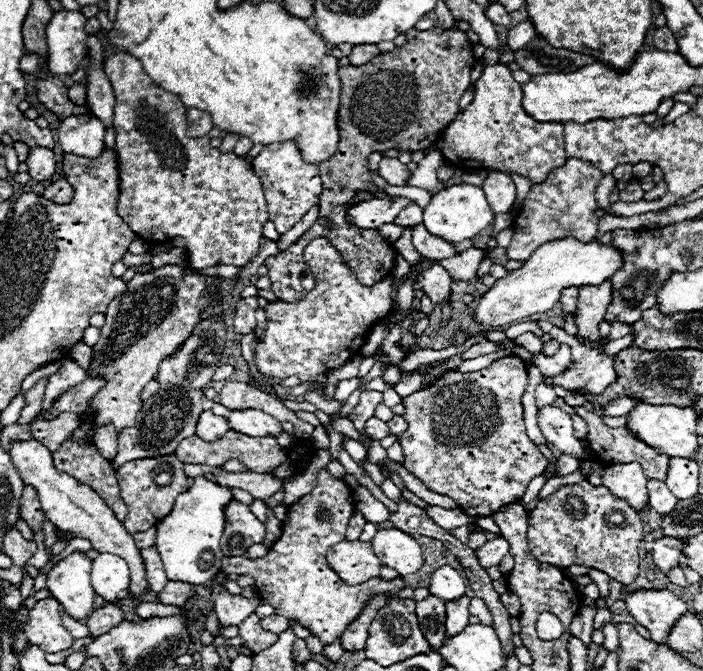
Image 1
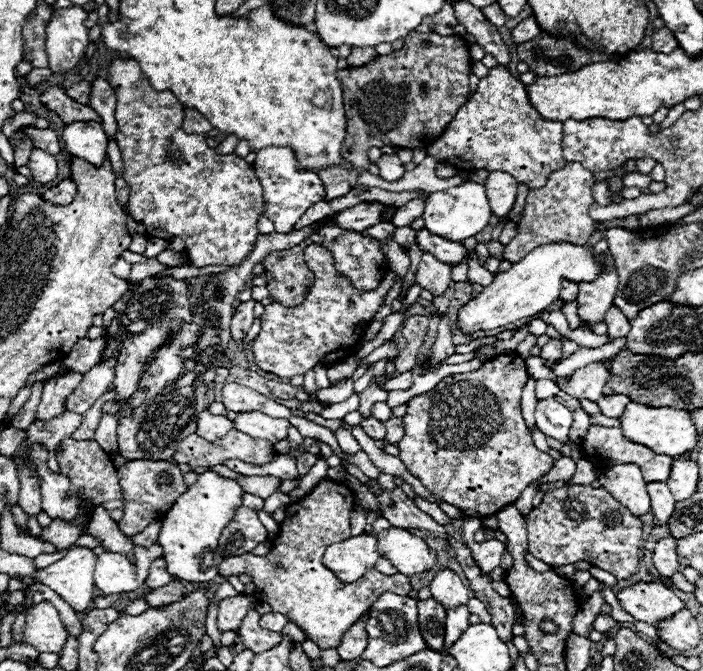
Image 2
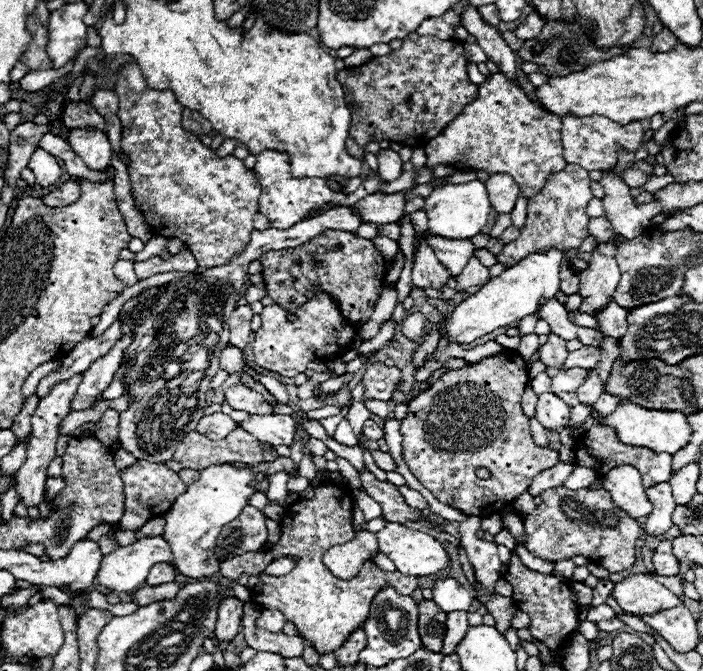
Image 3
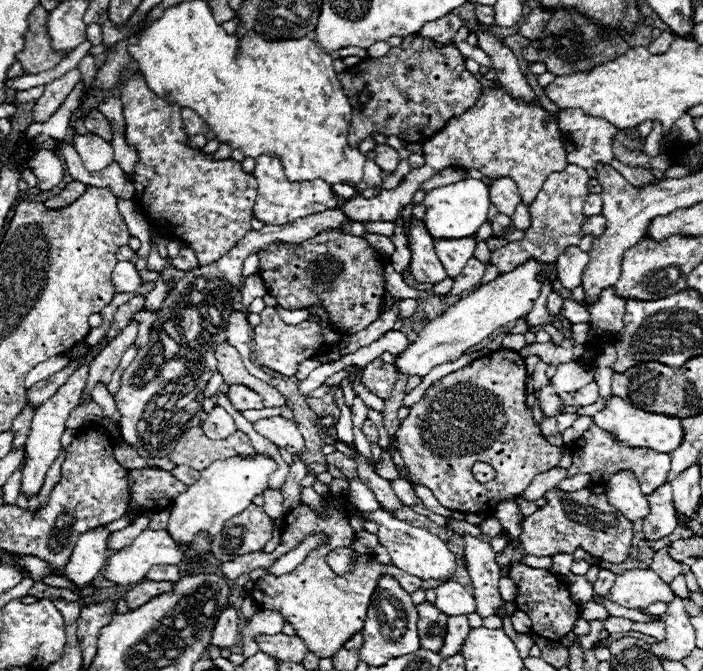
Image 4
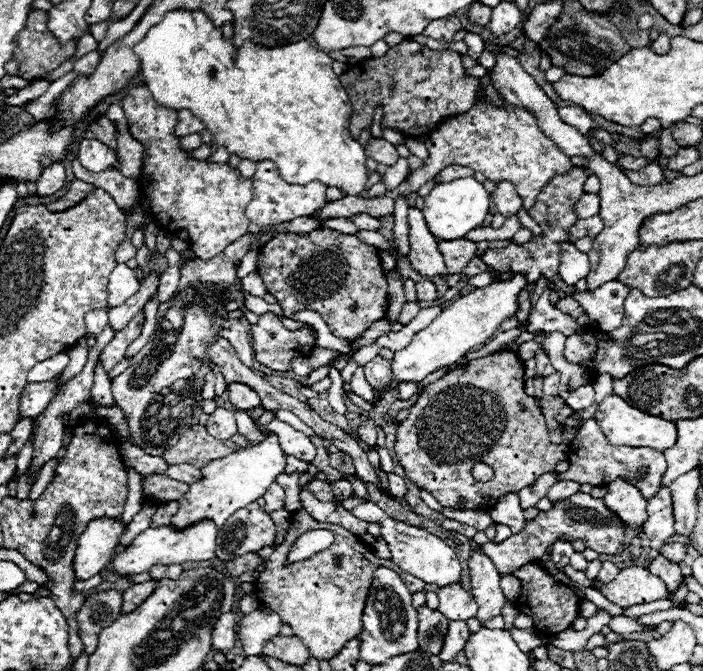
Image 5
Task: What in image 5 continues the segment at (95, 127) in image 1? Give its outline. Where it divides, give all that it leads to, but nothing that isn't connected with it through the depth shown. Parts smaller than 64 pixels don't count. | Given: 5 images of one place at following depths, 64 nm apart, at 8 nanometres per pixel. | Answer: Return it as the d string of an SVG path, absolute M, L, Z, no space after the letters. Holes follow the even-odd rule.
M82 140L78 148L80 164L90 172L102 172L112 164L118 164L114 152L98 140Z

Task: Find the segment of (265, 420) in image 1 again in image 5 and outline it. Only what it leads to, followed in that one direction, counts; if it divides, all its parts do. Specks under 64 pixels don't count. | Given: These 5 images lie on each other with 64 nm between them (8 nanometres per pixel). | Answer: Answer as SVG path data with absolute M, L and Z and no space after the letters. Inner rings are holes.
M276 418L270 424L262 426L262 432L264 430L276 432L278 438L280 438L280 446L290 456L296 456L298 460L304 460L304 462L312 462L316 458L316 446L312 444L312 440L306 434L294 430L290 424L286 424L286 422Z

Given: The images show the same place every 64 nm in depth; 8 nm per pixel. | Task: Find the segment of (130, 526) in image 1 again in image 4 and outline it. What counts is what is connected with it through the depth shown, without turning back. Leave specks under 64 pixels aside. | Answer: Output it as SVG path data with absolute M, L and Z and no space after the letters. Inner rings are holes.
M148 468L148 470L130 470L128 472L130 498L134 506L134 516L144 512L158 512L168 508L182 492L186 484L176 480L170 472Z

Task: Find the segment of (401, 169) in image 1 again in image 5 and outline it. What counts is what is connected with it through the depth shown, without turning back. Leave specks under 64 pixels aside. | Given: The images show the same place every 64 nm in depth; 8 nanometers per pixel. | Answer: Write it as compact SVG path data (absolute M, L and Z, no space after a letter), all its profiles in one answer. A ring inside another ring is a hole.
M374 136L368 140L366 156L370 156L372 160L376 160L380 164L386 164L386 166L390 166L398 160L396 148L390 142L386 142L384 138L374 138Z

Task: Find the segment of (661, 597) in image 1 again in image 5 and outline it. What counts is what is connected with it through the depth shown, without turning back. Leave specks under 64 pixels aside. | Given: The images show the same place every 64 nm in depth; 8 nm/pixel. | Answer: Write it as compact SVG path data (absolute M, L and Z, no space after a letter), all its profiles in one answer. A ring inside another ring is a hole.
M628 566L618 572L618 576L606 584L600 586L600 592L618 606L632 606L632 604L646 604L654 600L668 598L666 584L650 574L650 570L640 566Z

